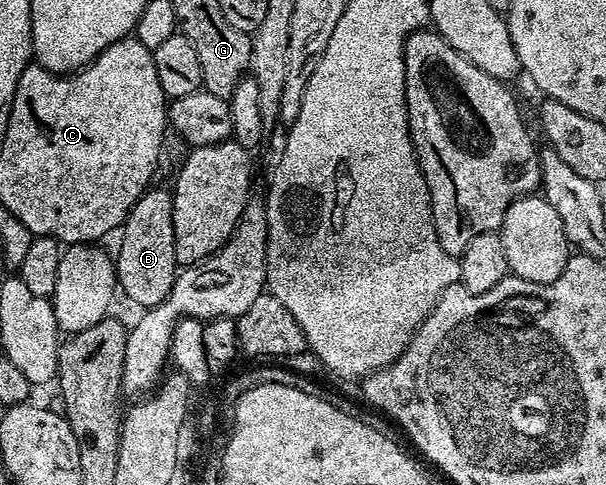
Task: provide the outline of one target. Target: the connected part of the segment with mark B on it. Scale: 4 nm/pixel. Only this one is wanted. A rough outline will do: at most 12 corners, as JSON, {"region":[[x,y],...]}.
{"region":[[150,188],[125,217],[117,285],[140,308],[179,273],[173,196]]}

